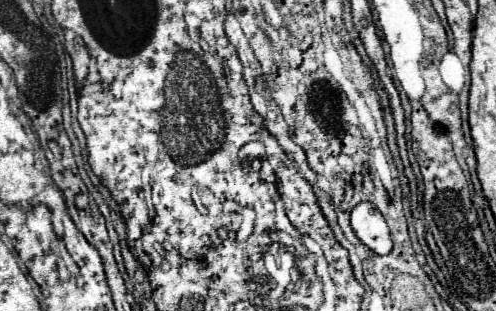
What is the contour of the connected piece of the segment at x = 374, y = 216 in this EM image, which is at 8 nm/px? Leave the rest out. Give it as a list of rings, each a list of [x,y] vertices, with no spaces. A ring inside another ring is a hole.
[[[360,202],[350,216],[352,230],[362,244],[366,244],[376,254],[388,254],[392,250],[392,240],[382,214],[370,202]]]

